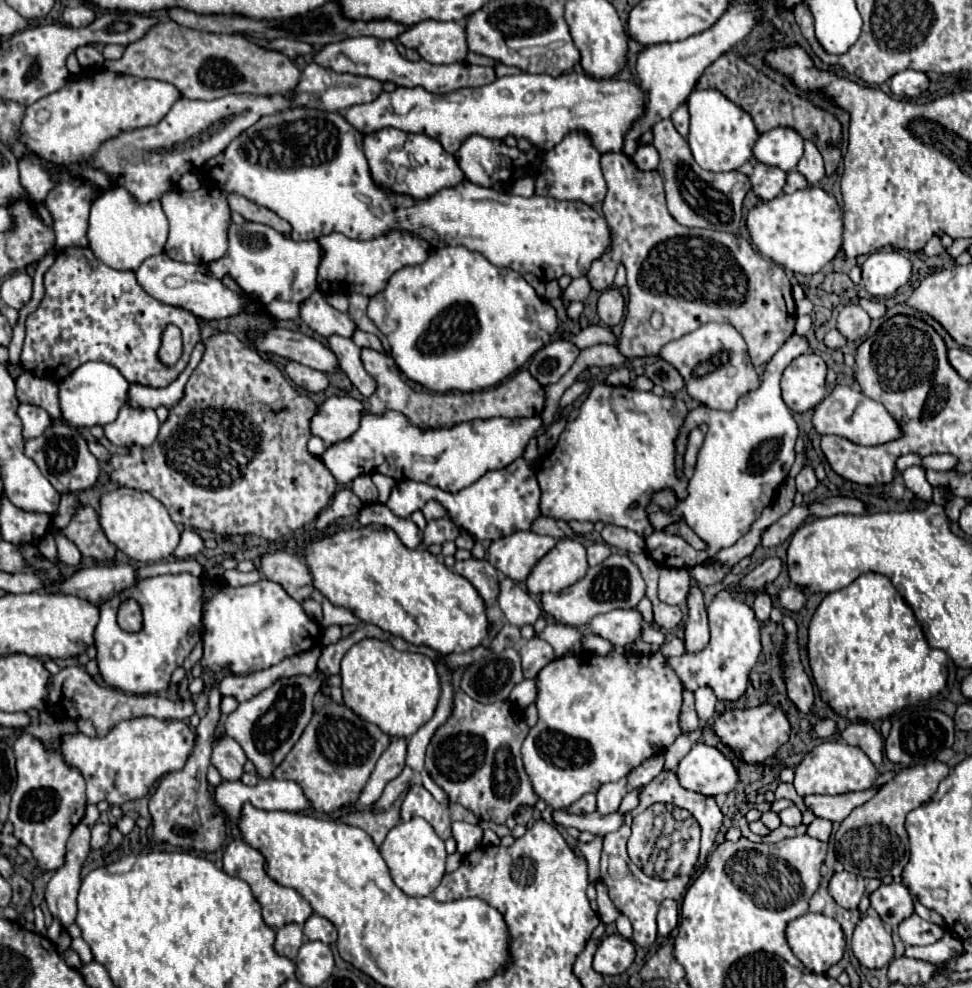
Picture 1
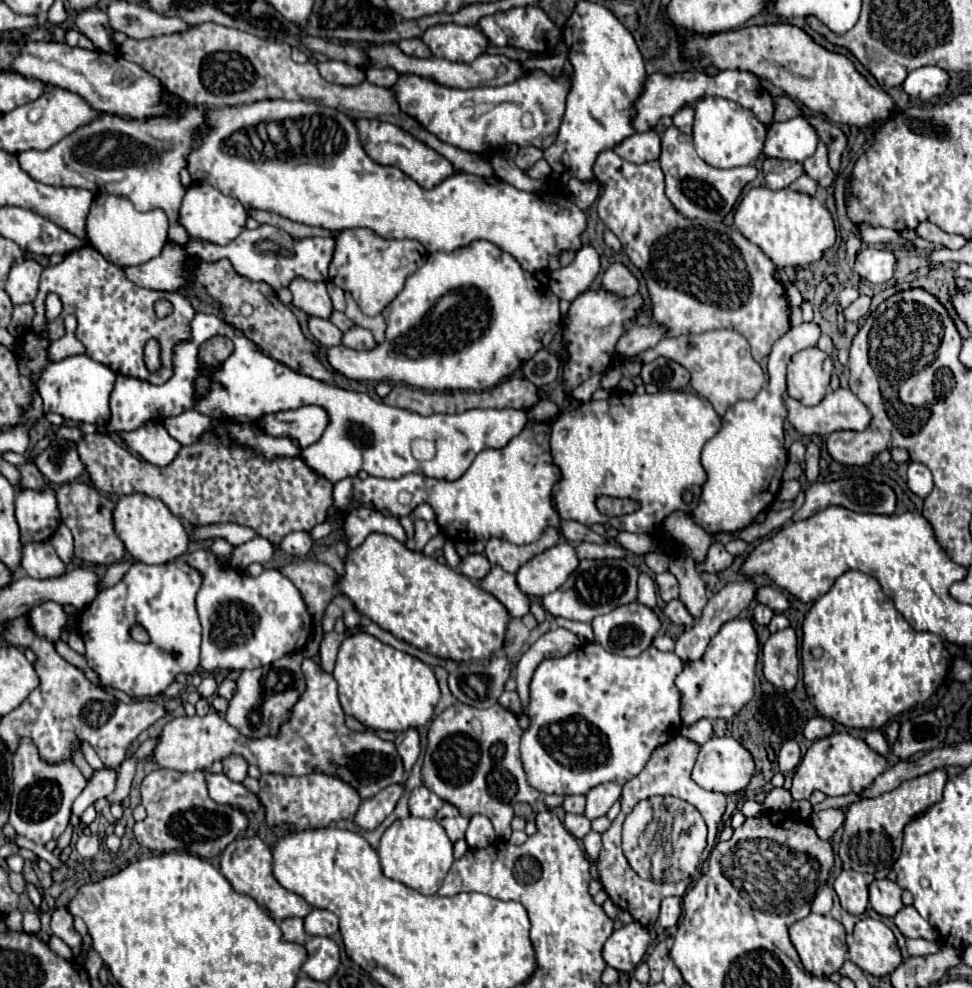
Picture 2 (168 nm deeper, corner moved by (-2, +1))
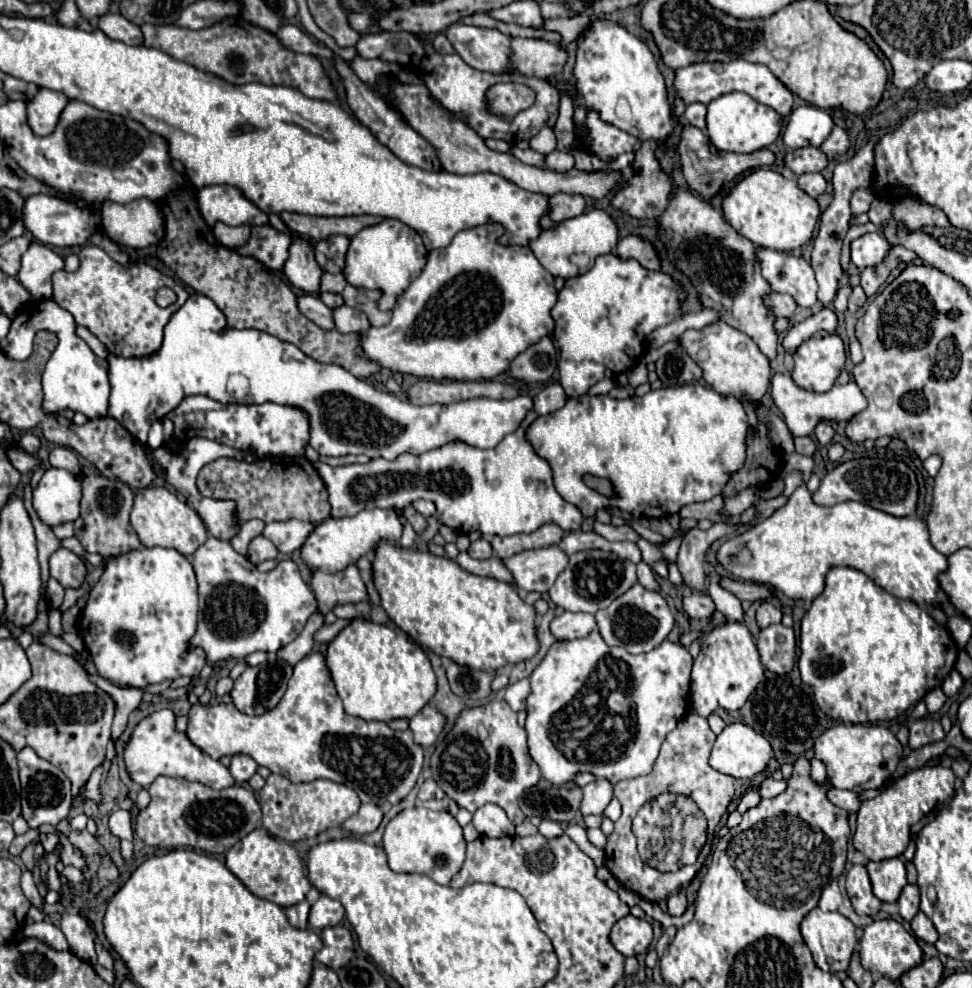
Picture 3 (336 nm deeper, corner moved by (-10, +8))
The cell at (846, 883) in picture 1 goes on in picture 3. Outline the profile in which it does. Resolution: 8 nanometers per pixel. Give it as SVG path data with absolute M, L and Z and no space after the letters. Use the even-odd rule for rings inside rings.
M853 866L847 872L847 894L857 914L875 916L879 912L881 902L875 898L871 890L871 880L865 866Z

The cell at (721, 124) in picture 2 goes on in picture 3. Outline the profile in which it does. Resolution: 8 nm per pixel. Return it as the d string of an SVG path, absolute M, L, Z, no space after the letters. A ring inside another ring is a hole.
M745 92L723 94L713 102L709 102L707 106L709 140L711 144L715 144L715 148L725 152L747 154L747 152L757 152L761 148L767 148L771 142L777 140L781 126L783 126L783 120L773 108L759 104L757 100L751 100L751 96L747 96Z

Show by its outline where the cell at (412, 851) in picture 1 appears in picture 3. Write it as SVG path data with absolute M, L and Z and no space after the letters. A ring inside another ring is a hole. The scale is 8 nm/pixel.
M423 806L399 812L385 826L383 850L387 852L391 870L425 874L443 886L451 882L465 862L465 838L457 820L449 812L433 812Z

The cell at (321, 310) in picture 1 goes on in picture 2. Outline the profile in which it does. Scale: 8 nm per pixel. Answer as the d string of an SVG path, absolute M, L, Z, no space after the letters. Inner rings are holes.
M297 277L289 283L289 291L293 293L293 305L303 309L307 315L329 319L333 305L325 289L325 281L307 281L303 277Z

